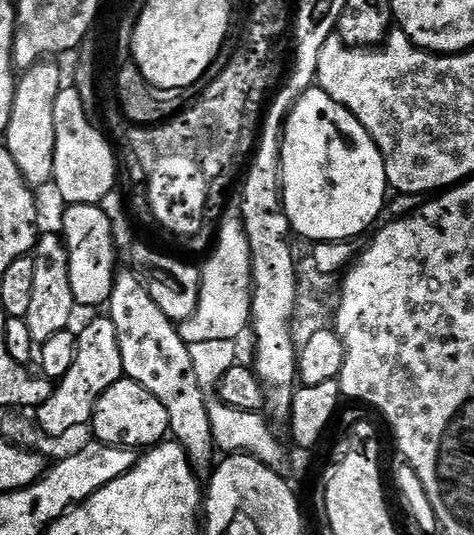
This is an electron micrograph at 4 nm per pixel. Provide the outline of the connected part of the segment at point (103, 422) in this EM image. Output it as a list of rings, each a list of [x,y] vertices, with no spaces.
[[[130,378],[119,379],[99,400],[93,409],[91,423],[92,437],[108,446],[128,446],[130,448],[152,448],[169,434],[167,408],[143,388],[143,384],[135,384]]]

